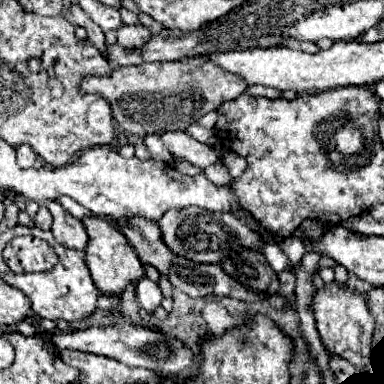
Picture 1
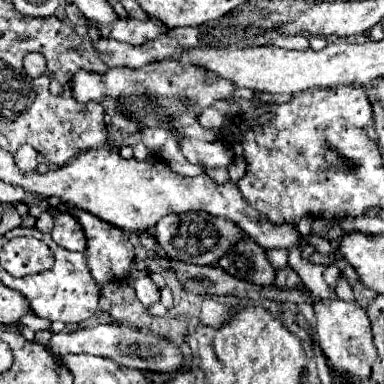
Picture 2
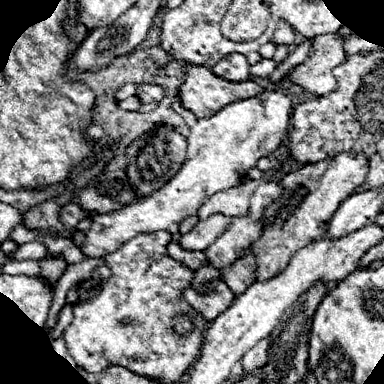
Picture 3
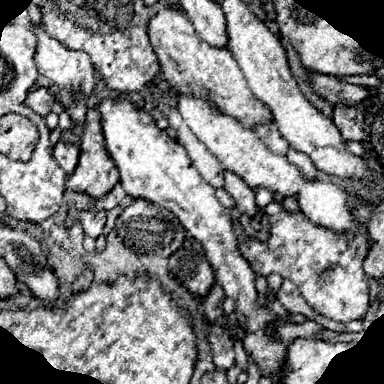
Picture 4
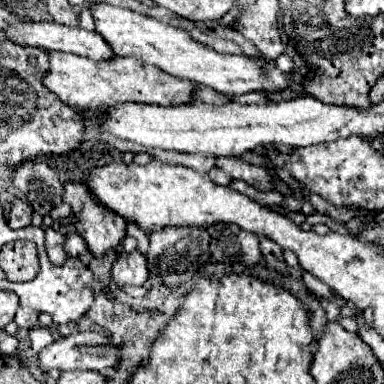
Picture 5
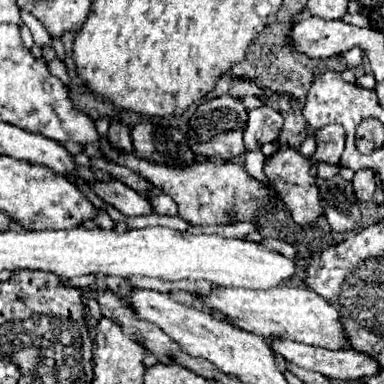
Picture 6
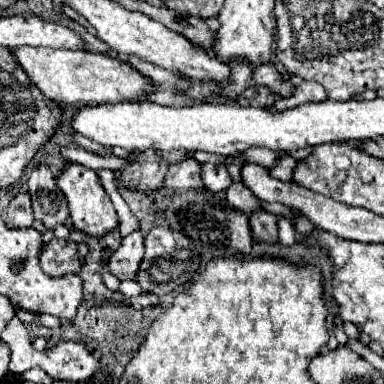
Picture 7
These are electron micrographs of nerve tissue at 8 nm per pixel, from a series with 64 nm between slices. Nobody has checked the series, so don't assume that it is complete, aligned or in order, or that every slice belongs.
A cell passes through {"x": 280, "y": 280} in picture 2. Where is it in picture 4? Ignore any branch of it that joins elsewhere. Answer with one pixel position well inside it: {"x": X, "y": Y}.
{"x": 213, "y": 307}

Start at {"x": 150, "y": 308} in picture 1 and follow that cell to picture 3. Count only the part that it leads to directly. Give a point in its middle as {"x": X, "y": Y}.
{"x": 146, "y": 93}

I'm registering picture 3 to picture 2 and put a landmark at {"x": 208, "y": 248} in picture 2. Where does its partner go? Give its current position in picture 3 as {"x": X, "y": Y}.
{"x": 138, "y": 170}

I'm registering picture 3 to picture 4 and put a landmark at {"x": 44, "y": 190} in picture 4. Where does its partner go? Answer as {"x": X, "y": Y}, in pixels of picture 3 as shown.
{"x": 193, "y": 44}

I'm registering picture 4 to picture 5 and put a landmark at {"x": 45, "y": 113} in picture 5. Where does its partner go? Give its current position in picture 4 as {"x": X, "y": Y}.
{"x": 127, "y": 38}

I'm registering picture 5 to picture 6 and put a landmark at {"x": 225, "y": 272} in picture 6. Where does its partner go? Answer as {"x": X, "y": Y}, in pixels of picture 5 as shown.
{"x": 153, "y": 115}

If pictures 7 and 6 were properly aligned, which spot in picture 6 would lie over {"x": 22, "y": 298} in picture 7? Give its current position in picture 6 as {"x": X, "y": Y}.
{"x": 370, "y": 100}

